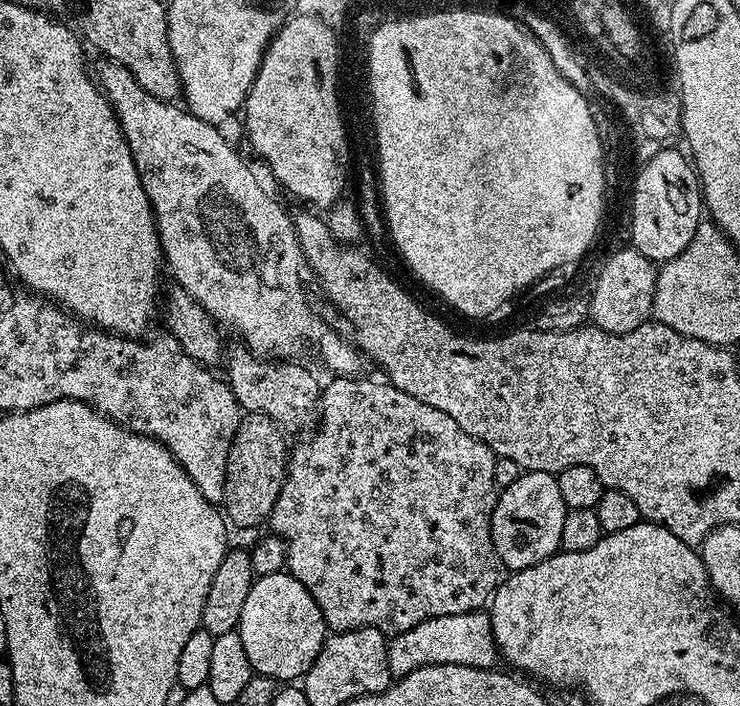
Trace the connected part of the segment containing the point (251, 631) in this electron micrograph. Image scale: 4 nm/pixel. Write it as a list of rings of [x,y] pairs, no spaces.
[[[281,570],[253,579],[250,594],[246,594],[246,606],[242,606],[238,631],[253,673],[269,676],[277,682],[296,682],[310,670],[314,658],[318,658],[318,650],[322,650],[324,645],[326,625],[322,610],[318,610],[318,602],[314,602],[310,590],[306,590],[306,586],[302,586],[302,582],[298,582],[291,572]]]

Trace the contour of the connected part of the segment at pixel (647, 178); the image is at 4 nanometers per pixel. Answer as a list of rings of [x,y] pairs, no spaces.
[[[664,152],[662,158],[654,162],[654,166],[647,169],[647,173],[640,176],[638,189],[638,243],[640,252],[646,259],[653,262],[673,260],[677,252],[686,250],[690,246],[690,238],[694,230],[698,230],[702,219],[702,189],[700,177],[694,171],[694,165],[689,160],[674,158],[672,152]]]

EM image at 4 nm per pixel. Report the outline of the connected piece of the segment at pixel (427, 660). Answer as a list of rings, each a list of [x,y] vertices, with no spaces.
[[[481,610],[466,614],[446,614],[442,618],[430,618],[426,622],[418,622],[418,626],[405,632],[395,633],[388,640],[388,661],[392,675],[396,678],[431,664],[496,668],[498,653],[492,633],[491,615]]]

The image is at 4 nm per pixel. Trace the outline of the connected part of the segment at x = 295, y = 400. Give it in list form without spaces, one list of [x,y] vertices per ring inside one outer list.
[[[240,342],[227,349],[226,364],[227,360],[226,383],[244,412],[266,414],[266,418],[270,418],[284,430],[293,428],[296,432],[307,433],[317,427],[322,384],[321,381],[316,381],[316,376],[310,369],[303,368],[292,360],[273,362],[271,359],[258,357]]]

